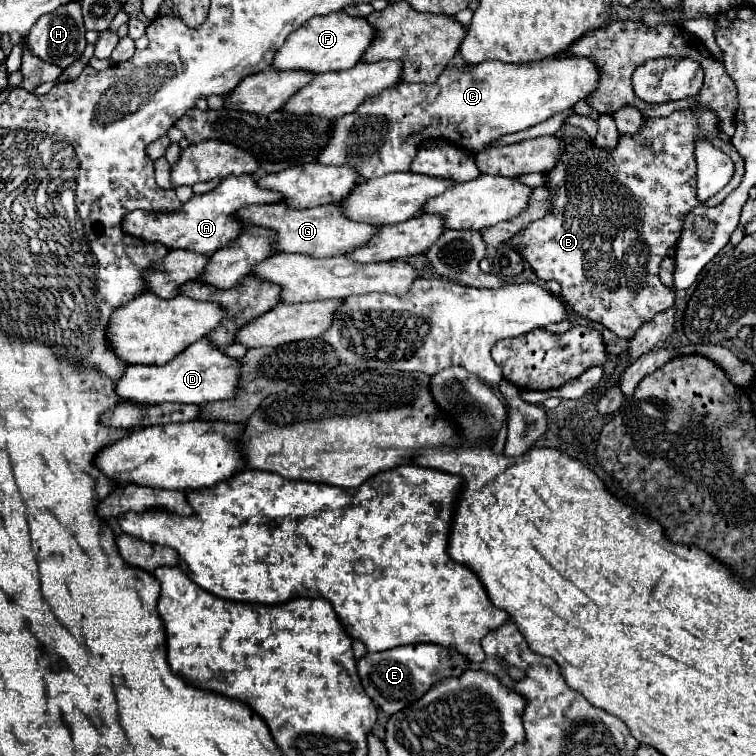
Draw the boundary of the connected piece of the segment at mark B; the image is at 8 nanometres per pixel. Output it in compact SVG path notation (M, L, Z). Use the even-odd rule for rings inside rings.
M679 110L667 118L653 118L651 122L645 120L643 128L633 136L619 136L619 144L611 152L599 150L583 138L569 140L555 170L547 174L547 188L551 190L551 198L555 198L555 210L551 210L547 218L533 222L527 230L523 230L523 234L511 238L509 244L521 250L521 256L531 264L539 278L553 278L561 284L561 298L567 300L579 316L603 324L619 338L631 340L635 332L657 312L675 304L673 288L667 288L659 280L659 264L663 254L667 254L667 250L677 242L685 216L697 206L717 206L739 186L743 178L743 158L729 142L723 142L717 136L717 126L719 122L711 110ZM699 138L705 138L715 148L723 150L735 164L735 174L729 184L705 204L697 198L695 146Z

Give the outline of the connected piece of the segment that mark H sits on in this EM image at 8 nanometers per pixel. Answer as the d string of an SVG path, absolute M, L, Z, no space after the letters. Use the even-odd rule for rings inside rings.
M69 2L67 6L59 6L59 10L45 14L39 18L39 22L31 28L27 36L27 48L33 56L39 56L45 62L57 64L57 66L71 66L75 58L79 58L85 50L85 30L83 30L83 18L81 18L81 6L79 2Z

